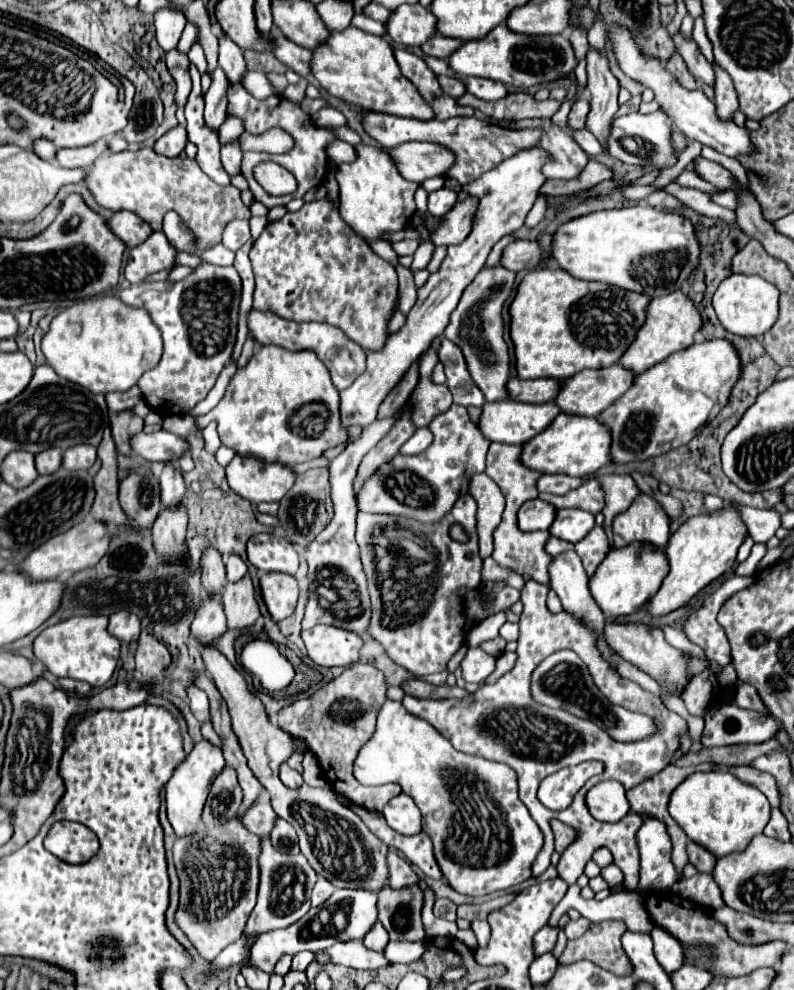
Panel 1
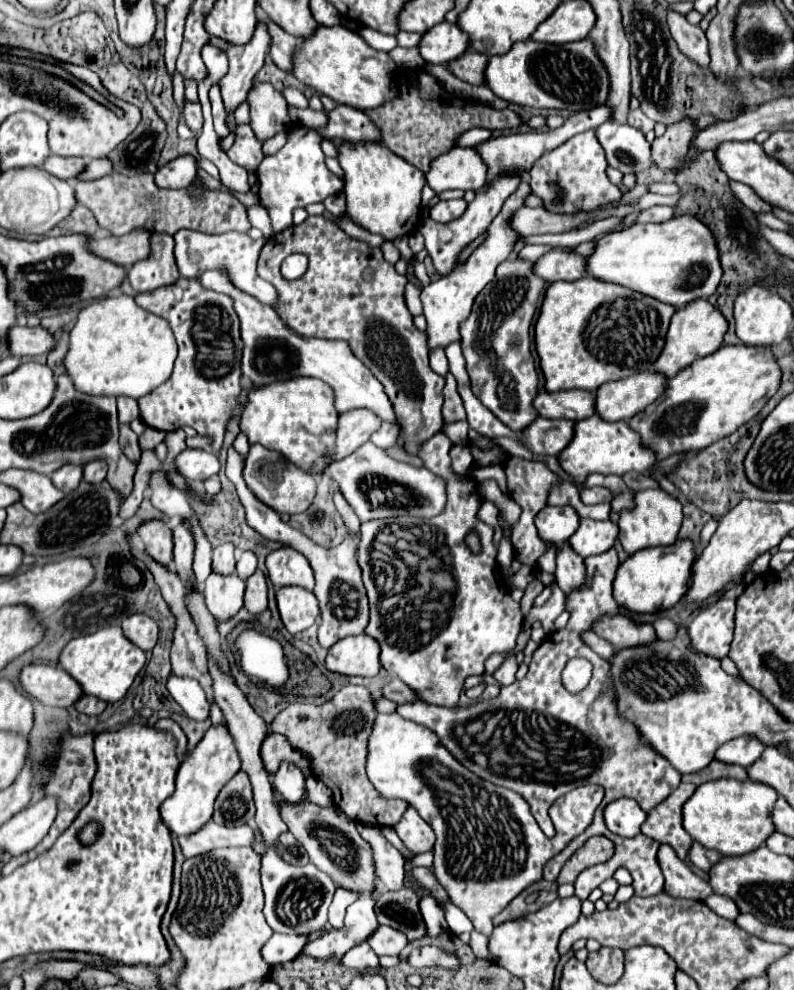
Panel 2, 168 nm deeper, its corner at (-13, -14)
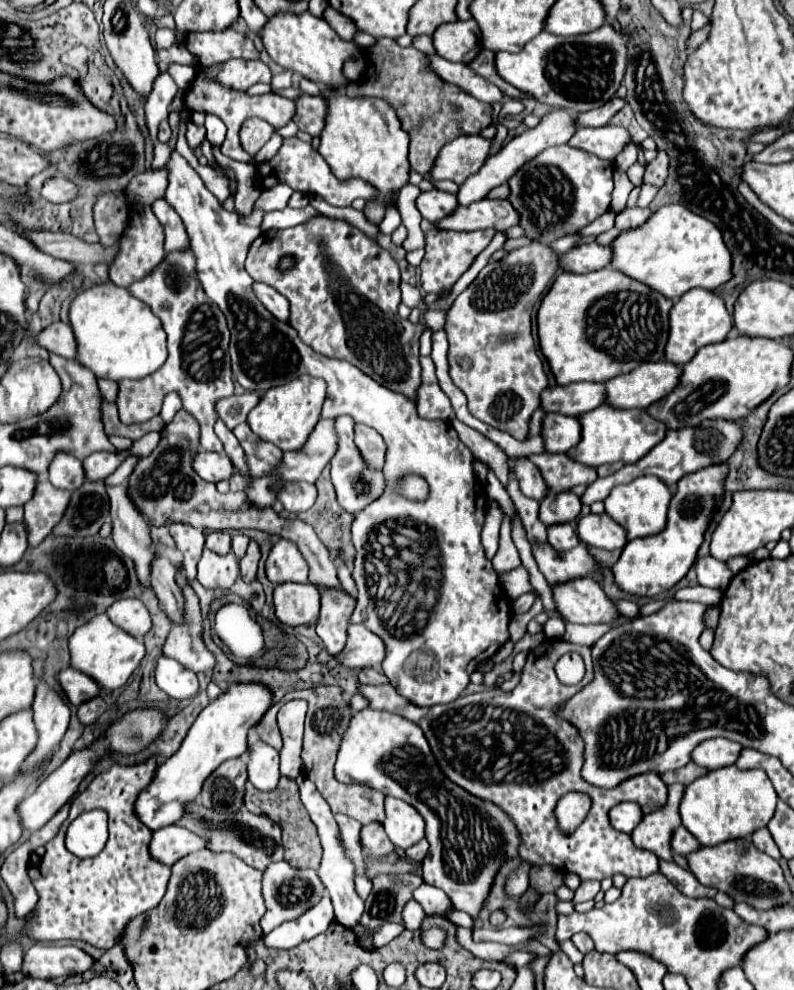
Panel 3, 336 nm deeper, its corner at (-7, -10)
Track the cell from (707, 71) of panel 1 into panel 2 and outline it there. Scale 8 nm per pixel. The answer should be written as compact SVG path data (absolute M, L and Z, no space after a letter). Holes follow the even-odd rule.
M669 11L667 23L669 23L671 35L673 35L679 51L687 59L691 59L695 65L699 65L701 69L707 69L711 59L709 59L709 43L707 43L703 29L699 25L691 25L685 19L685 15L679 15L675 11Z

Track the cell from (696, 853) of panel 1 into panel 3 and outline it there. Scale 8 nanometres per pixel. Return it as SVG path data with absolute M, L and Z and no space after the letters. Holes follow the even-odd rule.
M679 825L675 831L673 831L673 839L671 839L671 849L679 855L689 855L691 851L695 851L699 847L699 841L683 827Z

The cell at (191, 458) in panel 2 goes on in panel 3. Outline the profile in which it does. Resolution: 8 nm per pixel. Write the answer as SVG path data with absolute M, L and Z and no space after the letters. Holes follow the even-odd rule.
M199 453L193 461L193 467L205 481L213 481L213 483L229 479L235 473L231 459L219 453Z

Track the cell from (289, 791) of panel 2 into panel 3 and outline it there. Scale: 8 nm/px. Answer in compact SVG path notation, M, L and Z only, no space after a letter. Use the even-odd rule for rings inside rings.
M255 741L247 749L249 753L249 763L247 763L247 777L249 781L261 789L261 791L271 791L277 787L279 781L279 751L269 747L263 741Z

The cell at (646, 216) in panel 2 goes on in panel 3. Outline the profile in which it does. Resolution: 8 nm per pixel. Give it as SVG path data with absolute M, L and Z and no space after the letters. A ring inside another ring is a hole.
M627 207L625 211L617 213L617 217L615 217L615 227L617 227L619 231L635 229L635 227L643 225L645 219L649 219L649 215L651 215L649 209L637 209L637 207L629 209L629 207Z

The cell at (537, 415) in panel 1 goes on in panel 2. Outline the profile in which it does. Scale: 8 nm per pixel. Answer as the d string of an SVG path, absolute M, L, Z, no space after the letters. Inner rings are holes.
M537 417L519 433L519 441L535 455L559 455L571 441L573 421L553 421Z

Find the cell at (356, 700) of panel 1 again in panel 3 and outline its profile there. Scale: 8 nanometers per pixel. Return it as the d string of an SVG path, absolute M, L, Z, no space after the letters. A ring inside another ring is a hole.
M319 685L319 687L313 687L313 689L303 689L303 691L287 693L279 703L275 703L269 709L269 713L265 715L265 719L255 726L257 735L261 737L261 741L269 743L275 749L281 747L281 737L279 737L279 729L277 729L275 717L277 717L277 711L285 705L285 701L291 701L291 699L305 699L309 703L307 719L305 719L305 739L303 739L303 769L305 769L305 775L315 783L317 791L325 797L325 801L329 803L331 811L333 813L343 813L347 817L353 817L361 825L383 823L383 817L385 817L385 809L383 809L385 795L381 791L375 791L375 789L371 789L367 785L359 785L359 783L343 785L333 775L337 747L339 747L341 735L345 733L345 727L347 727L347 723L351 719L349 703L345 701L343 691L339 687Z

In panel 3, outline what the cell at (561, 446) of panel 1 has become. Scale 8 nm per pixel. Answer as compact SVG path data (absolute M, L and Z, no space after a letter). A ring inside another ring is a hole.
M603 403L601 407L581 415L579 421L583 425L581 443L573 447L567 455L591 467L615 463L615 461L635 463L643 455L647 455L667 435L665 423L653 419L645 409L617 409Z

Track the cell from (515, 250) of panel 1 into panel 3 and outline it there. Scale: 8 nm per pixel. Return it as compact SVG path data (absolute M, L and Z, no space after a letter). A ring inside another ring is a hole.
M583 243L561 255L561 269L569 273L589 273L611 263L611 247L597 243Z

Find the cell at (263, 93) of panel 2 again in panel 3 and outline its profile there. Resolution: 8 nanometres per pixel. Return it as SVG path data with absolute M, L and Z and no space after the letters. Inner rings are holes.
M247 119L241 127L239 139L241 139L241 147L255 157L257 151L269 141L269 137L273 135L273 127L269 127L269 123L265 123L263 119Z

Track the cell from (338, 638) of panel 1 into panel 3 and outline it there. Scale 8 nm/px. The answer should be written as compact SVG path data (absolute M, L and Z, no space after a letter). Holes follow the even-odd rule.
M349 625L347 645L337 655L337 661L351 669L375 667L385 659L385 643L379 635L369 631L365 625Z

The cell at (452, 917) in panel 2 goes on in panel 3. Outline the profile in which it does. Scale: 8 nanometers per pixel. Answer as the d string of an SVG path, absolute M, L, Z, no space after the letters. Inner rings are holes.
M427 883L413 891L413 899L423 907L427 915L445 915L453 907L445 893L437 891L435 887L429 887Z

